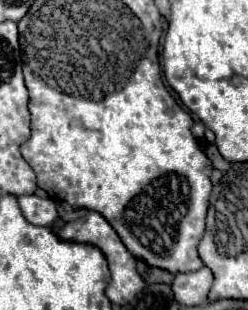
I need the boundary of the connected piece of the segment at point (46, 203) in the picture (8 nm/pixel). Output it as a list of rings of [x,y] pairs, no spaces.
[[[22,195],[18,197],[18,205],[22,209],[22,215],[34,225],[50,227],[54,219],[58,217],[56,203],[52,199],[42,199],[36,195]]]

